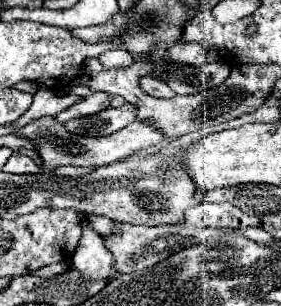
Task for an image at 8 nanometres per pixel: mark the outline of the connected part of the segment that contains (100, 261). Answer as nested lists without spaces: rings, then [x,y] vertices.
[[[83,229],[81,245],[77,253],[73,253],[71,265],[89,281],[109,281],[119,275],[113,267],[113,253],[103,245],[103,239],[97,237],[97,233],[89,233],[89,229]]]

